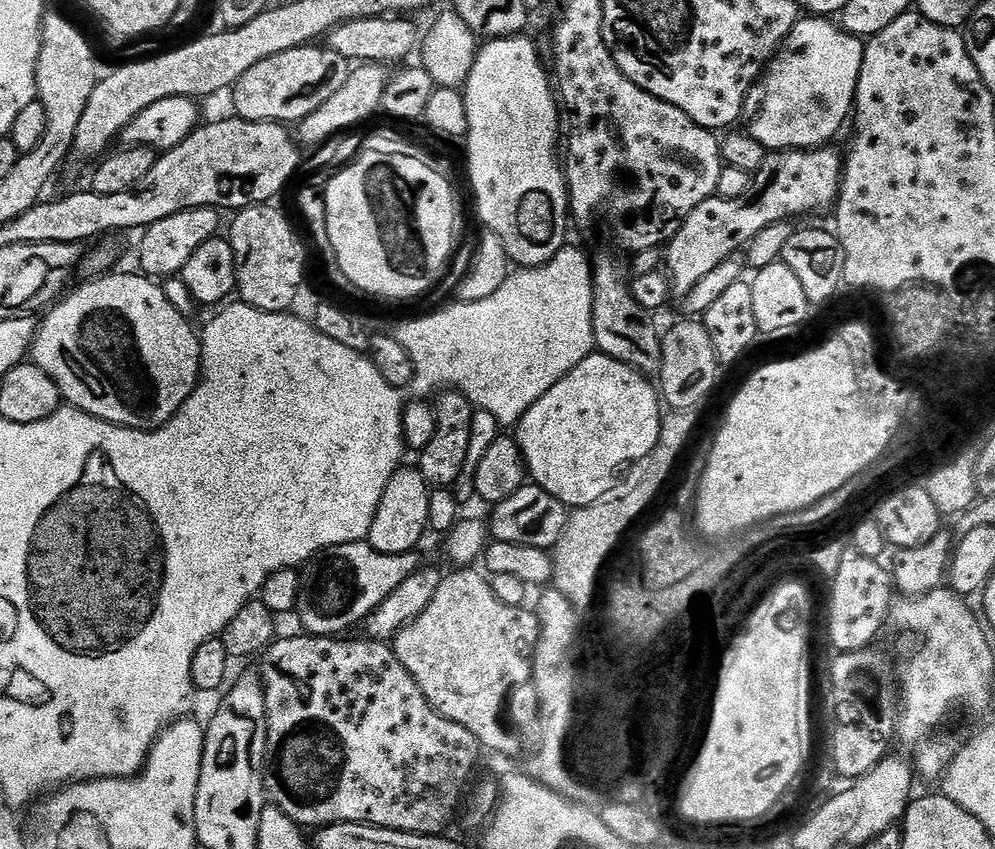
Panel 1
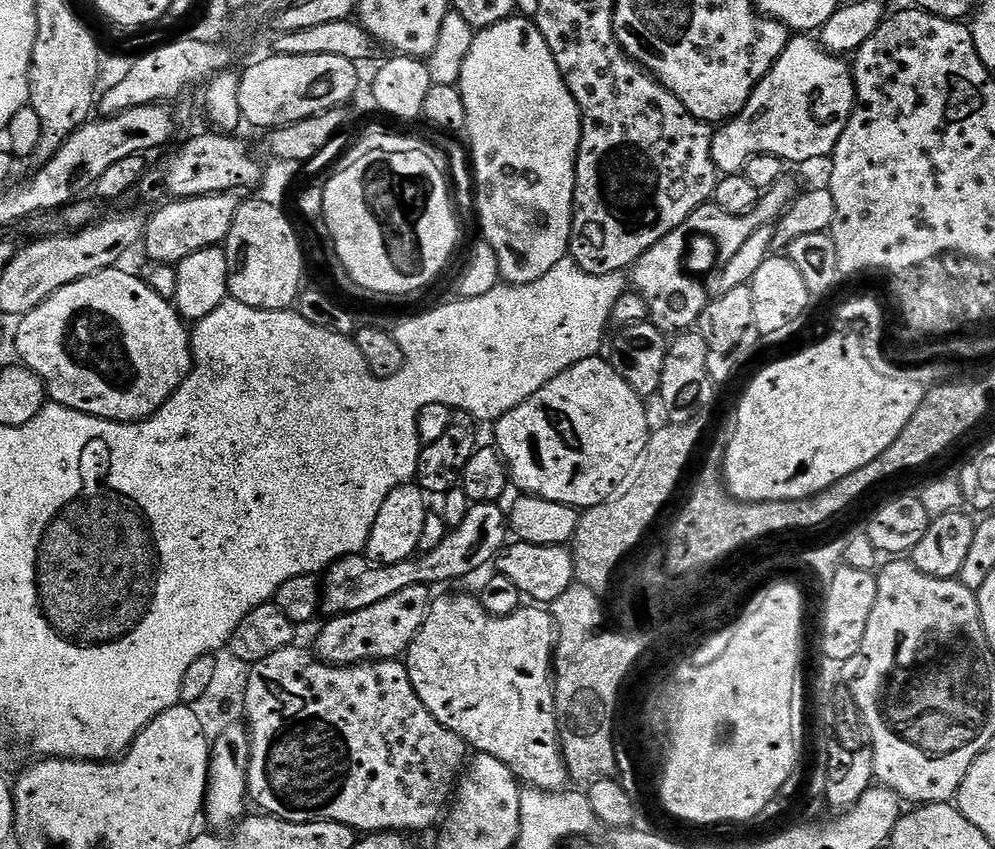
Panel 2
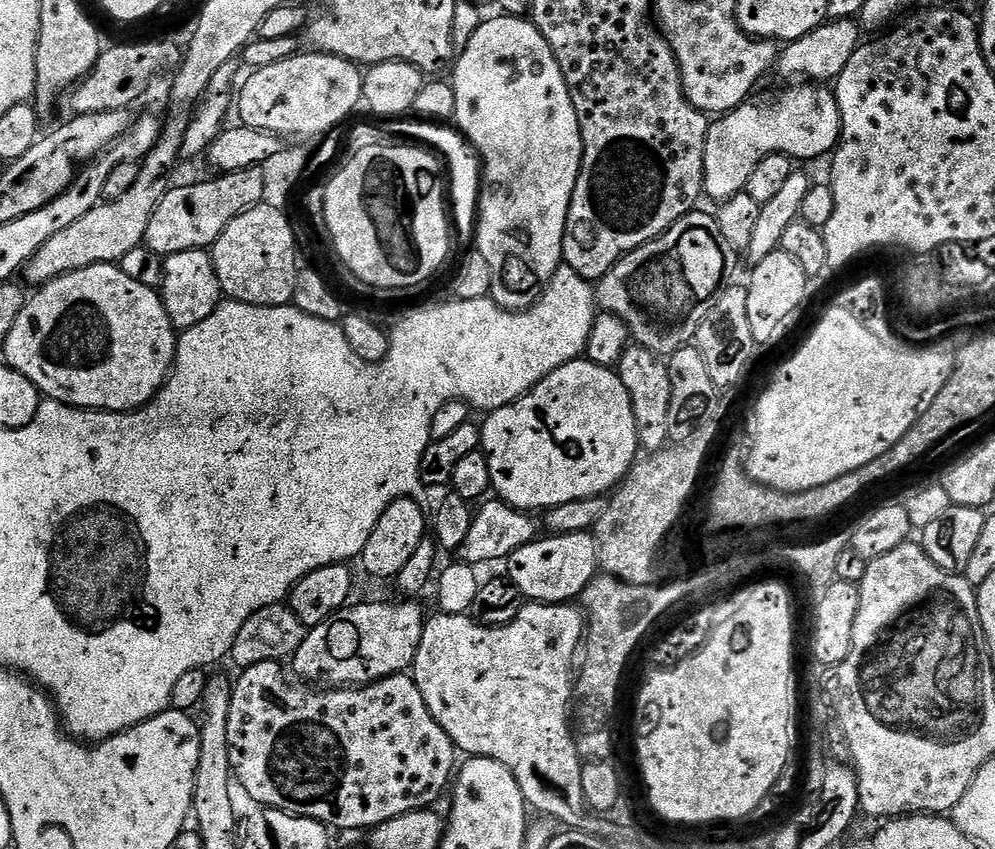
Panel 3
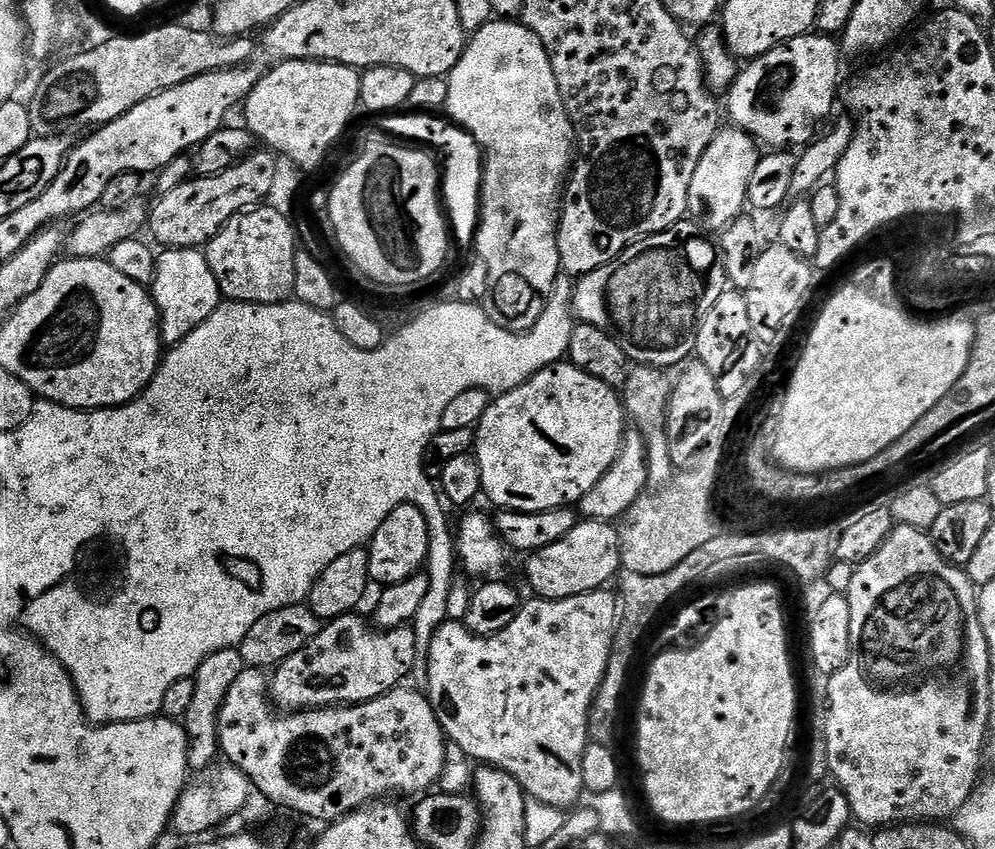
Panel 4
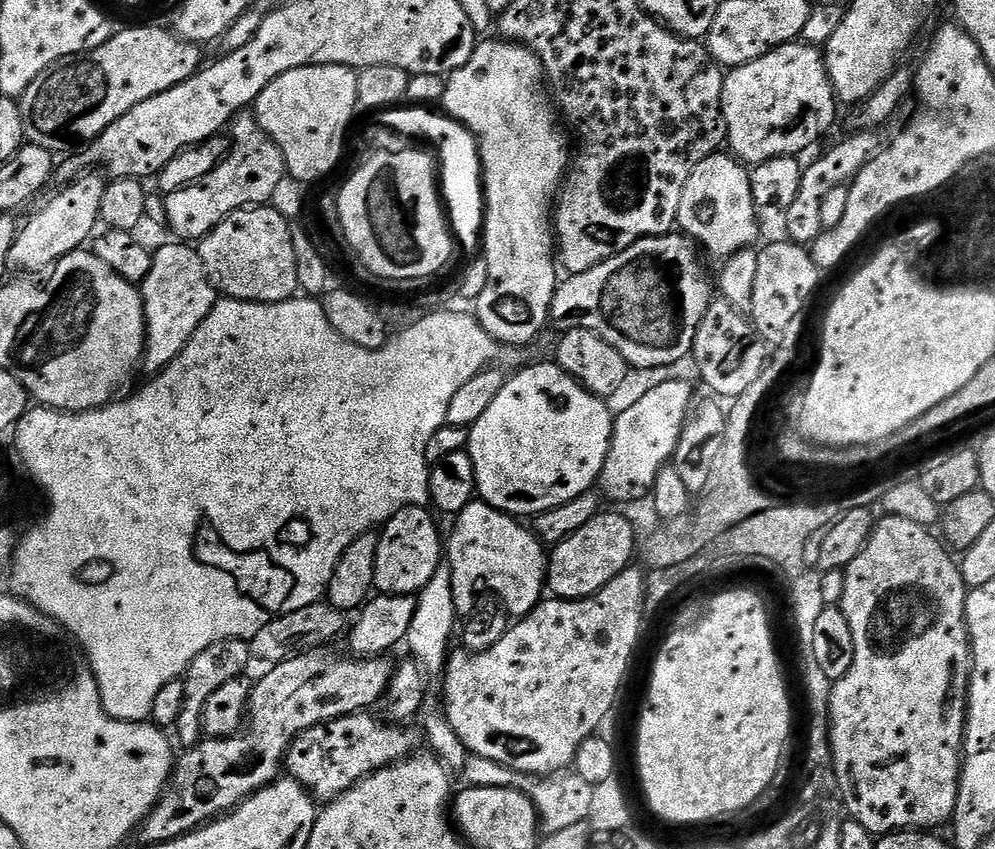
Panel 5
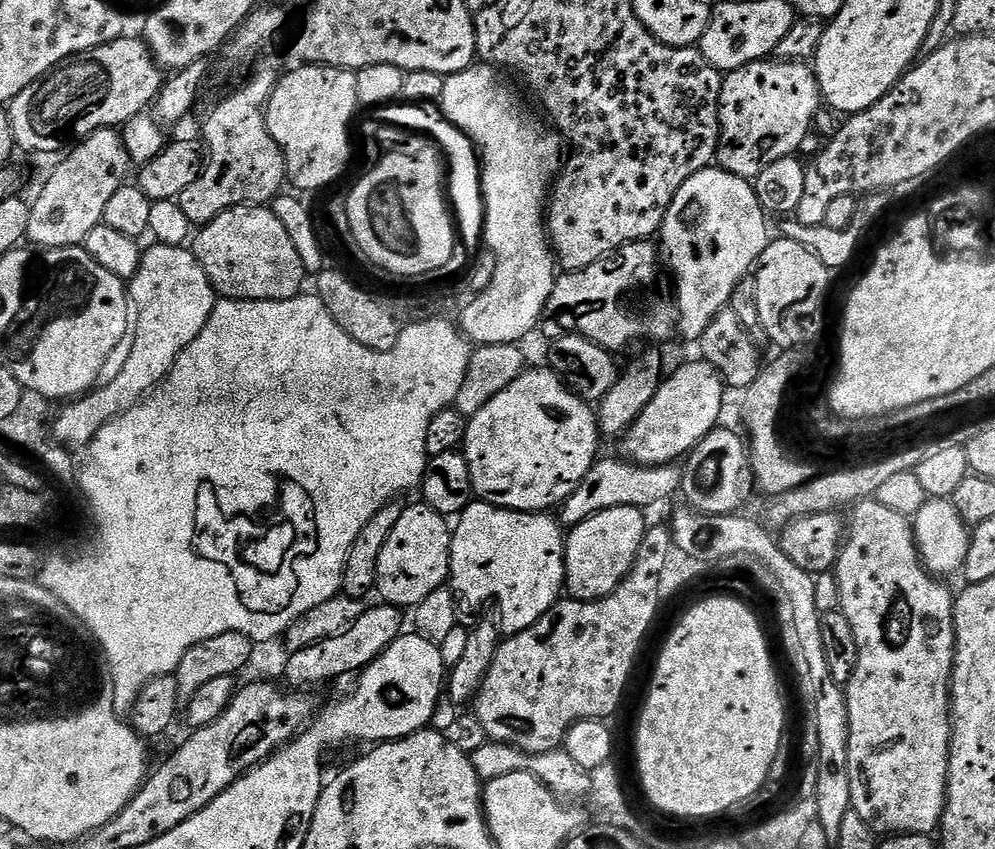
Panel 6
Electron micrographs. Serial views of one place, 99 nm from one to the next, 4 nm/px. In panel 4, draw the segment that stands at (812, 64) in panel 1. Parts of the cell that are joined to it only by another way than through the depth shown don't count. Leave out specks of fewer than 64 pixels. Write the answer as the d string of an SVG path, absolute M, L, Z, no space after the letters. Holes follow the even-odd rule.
M735 126L721 127L710 146L706 146L706 154L702 154L698 170L694 170L694 179L690 182L688 216L715 230L723 230L739 218L748 204L750 174L754 174L754 166L758 166L761 155L757 141L750 133Z

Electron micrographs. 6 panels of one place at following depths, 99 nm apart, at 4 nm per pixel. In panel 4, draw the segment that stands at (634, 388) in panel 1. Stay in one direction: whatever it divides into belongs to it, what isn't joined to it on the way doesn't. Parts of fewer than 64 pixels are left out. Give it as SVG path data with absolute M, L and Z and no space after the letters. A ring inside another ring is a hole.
M561 362L534 374L522 386L499 393L475 429L474 455L482 470L482 492L495 507L510 512L541 512L579 505L580 499L610 470L624 447L626 413L622 396L606 382Z

